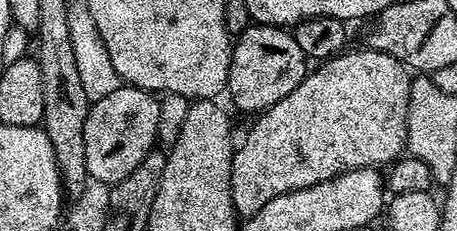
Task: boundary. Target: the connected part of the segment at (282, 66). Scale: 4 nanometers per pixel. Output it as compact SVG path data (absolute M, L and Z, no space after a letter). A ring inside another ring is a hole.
M249 23L248 29L235 37L232 44L226 96L232 99L234 107L259 114L298 87L309 68L302 46L298 46L291 31L274 24Z

